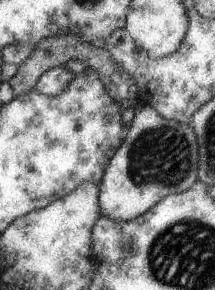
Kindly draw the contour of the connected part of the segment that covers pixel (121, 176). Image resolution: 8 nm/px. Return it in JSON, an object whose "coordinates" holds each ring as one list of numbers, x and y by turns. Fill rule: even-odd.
{"coordinates":[[140,104,134,106,134,117,126,138,112,155,104,176,98,184,99,207,102,215,120,222,130,222,144,214,152,205,168,195,187,191,198,180,198,141,191,125,185,125,160,116,154,108]]}

